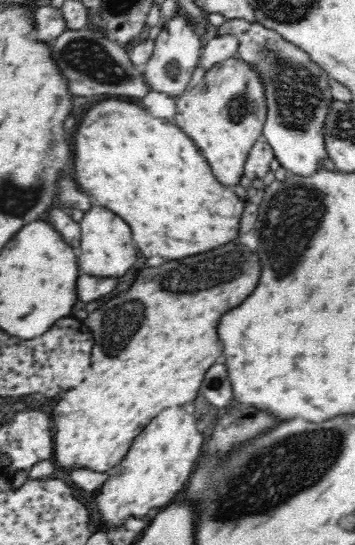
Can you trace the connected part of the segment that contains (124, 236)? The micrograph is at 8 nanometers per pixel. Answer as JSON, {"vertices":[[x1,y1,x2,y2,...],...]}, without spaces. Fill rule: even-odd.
{"vertices":[[92,206,78,220,81,228,81,239,77,250,77,266,81,273,99,276,100,278,122,278,138,258,138,247,132,238,131,228,123,218,112,211]]}

